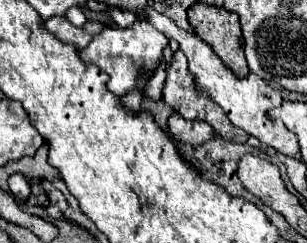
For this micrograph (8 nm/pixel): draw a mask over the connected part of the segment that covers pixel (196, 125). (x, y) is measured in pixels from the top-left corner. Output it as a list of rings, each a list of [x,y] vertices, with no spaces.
[[[179,113],[169,117],[169,131],[177,141],[191,147],[199,147],[199,143],[205,143],[217,135],[205,121],[187,121]]]

